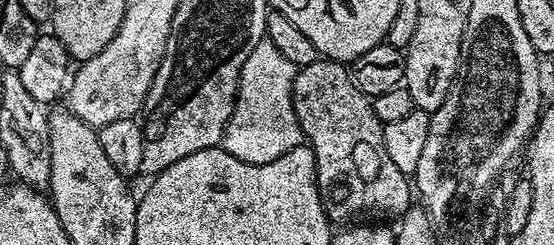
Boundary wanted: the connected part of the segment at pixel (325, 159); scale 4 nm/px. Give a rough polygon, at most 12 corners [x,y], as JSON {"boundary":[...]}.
{"boundary":[[298,68],[293,105],[337,226],[411,207],[349,68]]}

